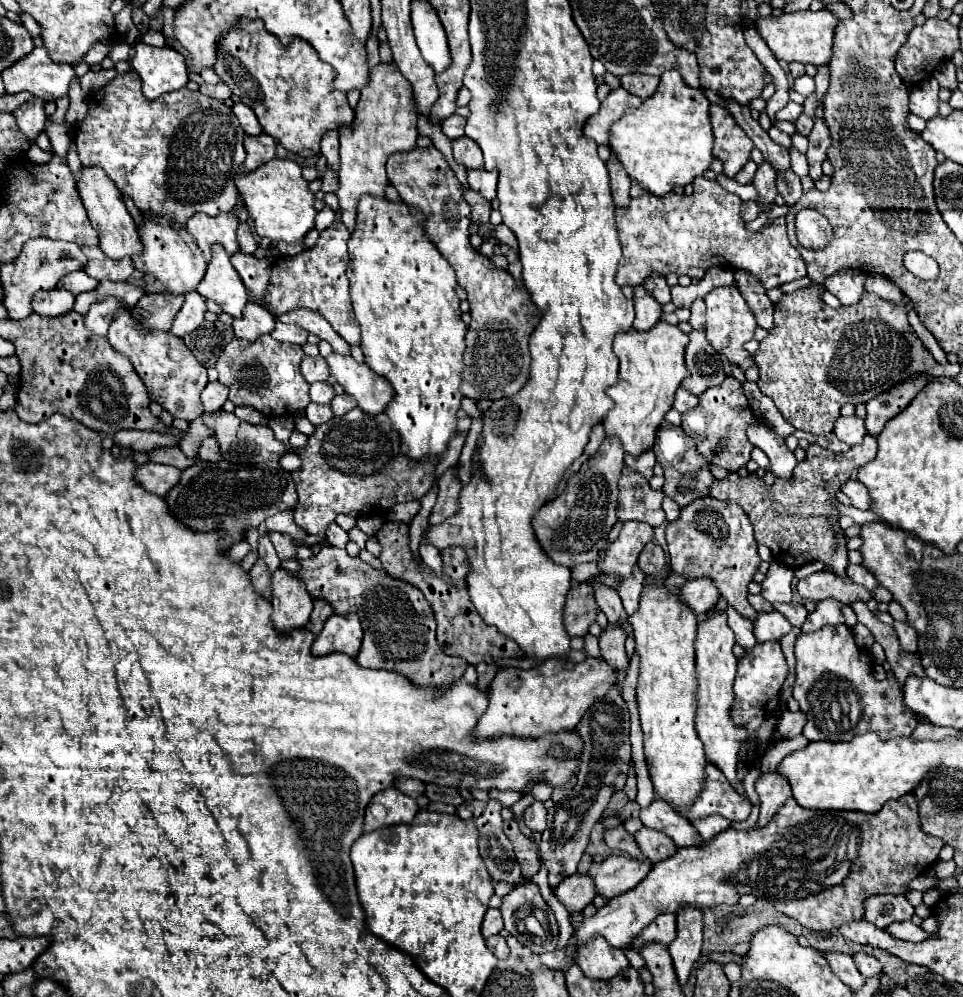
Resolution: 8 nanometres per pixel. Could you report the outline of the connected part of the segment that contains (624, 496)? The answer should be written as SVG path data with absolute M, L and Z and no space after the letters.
M628 467L622 469L620 495L618 495L618 519L620 521L644 521L652 527L666 523L662 511L664 491L654 491L648 481Z

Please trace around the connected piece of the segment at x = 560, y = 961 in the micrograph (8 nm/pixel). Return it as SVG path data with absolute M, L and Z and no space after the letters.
M558 949L552 951L552 953L542 953L540 961L542 961L542 965L554 967L554 969L560 969L560 971L568 971L568 967L572 965L572 961L570 959L566 961L566 955L562 951L558 951Z

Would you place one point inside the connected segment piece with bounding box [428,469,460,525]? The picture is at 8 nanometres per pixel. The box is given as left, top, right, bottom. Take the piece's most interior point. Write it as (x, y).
(449, 483)

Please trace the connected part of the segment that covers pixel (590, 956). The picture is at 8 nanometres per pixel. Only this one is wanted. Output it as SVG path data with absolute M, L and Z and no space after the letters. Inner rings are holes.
M598 935L594 941L580 947L578 965L588 979L608 981L608 979L616 977L620 971L628 969L630 963L628 963L624 951L618 951L616 947L608 945L604 941L604 937L600 939L600 935Z

